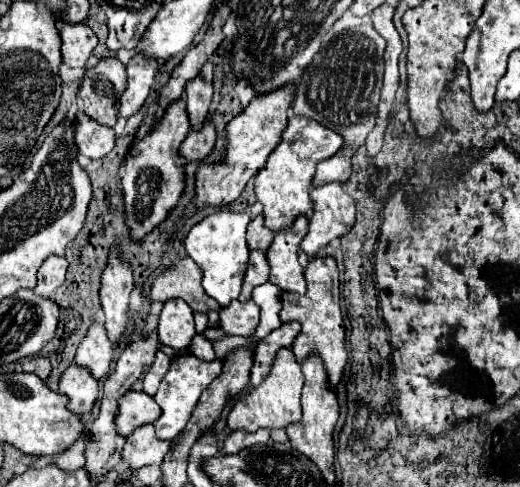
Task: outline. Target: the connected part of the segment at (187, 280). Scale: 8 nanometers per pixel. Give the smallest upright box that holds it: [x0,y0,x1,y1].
[151,256,221,312]

